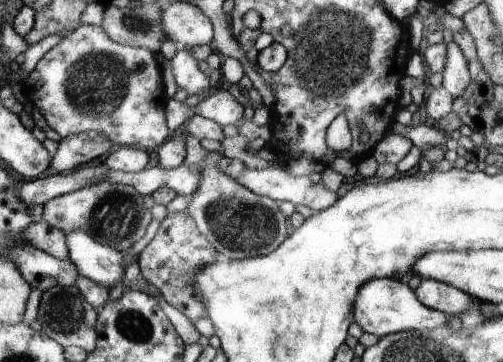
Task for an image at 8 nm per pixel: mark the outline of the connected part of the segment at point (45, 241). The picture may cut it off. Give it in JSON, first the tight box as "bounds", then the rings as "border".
{"bounds":[25,222,68,260],"border":[[[34,222],[29,226],[25,236],[40,249],[59,260],[68,260],[68,248],[65,233],[52,227],[48,222]]]}

